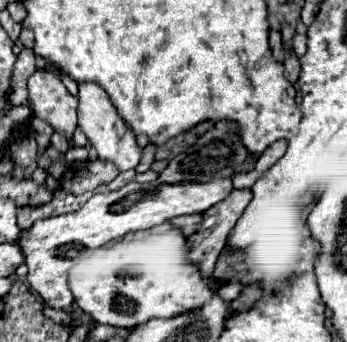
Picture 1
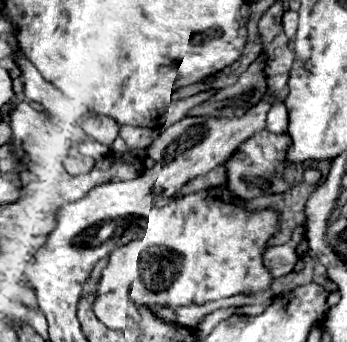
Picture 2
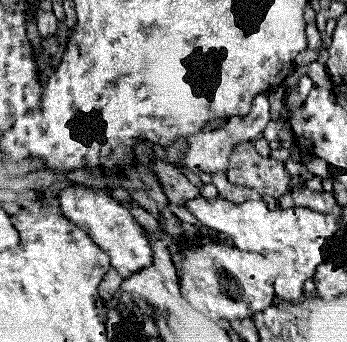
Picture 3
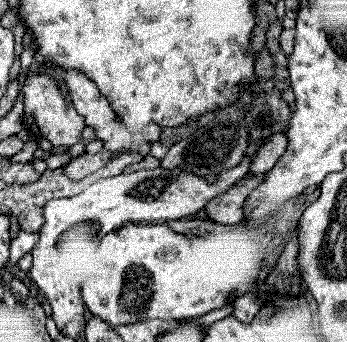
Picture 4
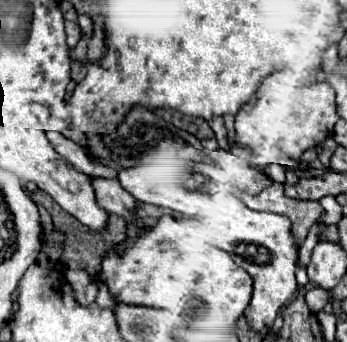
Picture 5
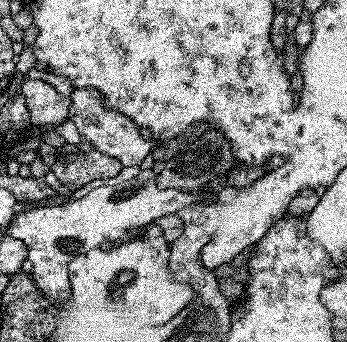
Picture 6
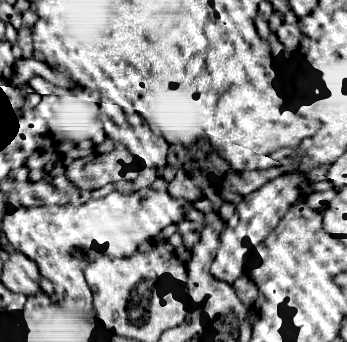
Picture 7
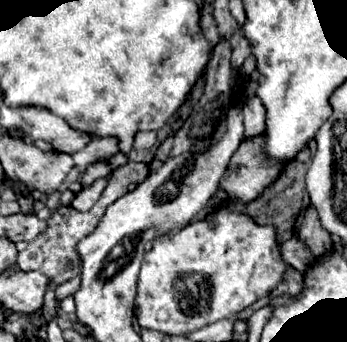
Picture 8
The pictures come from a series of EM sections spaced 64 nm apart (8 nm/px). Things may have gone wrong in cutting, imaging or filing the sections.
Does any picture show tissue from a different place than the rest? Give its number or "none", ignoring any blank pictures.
none

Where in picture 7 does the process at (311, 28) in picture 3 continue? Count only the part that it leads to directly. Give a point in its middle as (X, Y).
(24, 36)

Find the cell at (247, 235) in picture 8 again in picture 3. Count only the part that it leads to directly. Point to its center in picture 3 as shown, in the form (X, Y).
(222, 281)

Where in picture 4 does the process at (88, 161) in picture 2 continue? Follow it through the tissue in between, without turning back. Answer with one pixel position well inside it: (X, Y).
(80, 168)

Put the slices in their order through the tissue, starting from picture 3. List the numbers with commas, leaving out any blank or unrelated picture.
3, 7, 6, 1, 5, 4, 8, 2

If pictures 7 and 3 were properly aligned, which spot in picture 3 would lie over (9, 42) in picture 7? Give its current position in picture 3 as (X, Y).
(330, 45)

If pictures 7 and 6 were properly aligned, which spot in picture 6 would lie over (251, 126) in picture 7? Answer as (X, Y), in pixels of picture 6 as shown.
(269, 128)

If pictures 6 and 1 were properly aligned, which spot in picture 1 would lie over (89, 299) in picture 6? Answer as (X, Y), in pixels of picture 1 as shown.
(89, 295)

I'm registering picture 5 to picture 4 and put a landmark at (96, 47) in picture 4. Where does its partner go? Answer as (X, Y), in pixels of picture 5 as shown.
(275, 39)

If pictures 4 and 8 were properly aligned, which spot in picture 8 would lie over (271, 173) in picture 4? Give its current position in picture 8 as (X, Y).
(264, 143)

